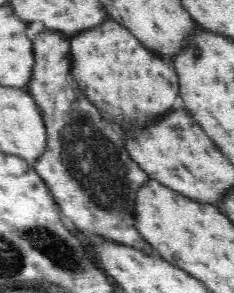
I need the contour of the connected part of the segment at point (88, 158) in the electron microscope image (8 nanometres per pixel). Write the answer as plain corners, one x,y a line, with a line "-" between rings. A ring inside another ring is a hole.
43,28
33,38
37,64
33,80
26,90
37,101
47,125
46,152
33,167
51,187
62,214
75,224
84,238
134,248
147,255
157,254
141,235
135,210
139,190
149,182
149,176
129,156
125,140
115,134
113,124
103,120
103,116
83,96
78,82
71,78
71,39
51,28
-
83,116
87,116
87,122
79,124
83,122

